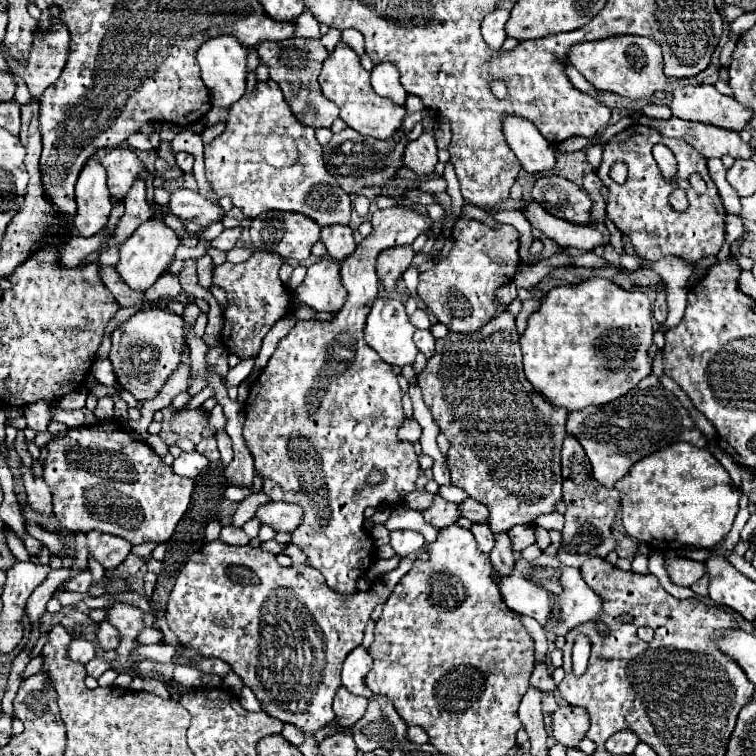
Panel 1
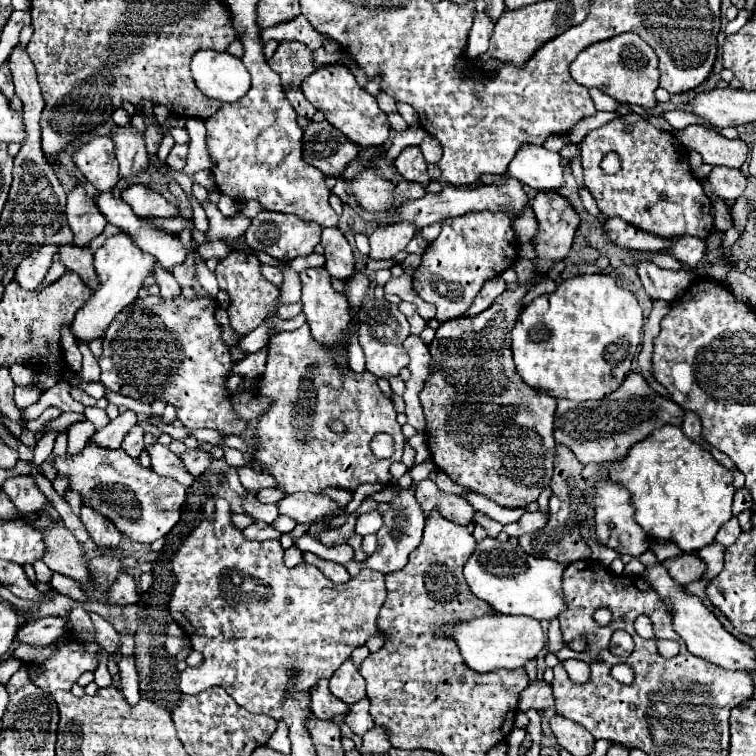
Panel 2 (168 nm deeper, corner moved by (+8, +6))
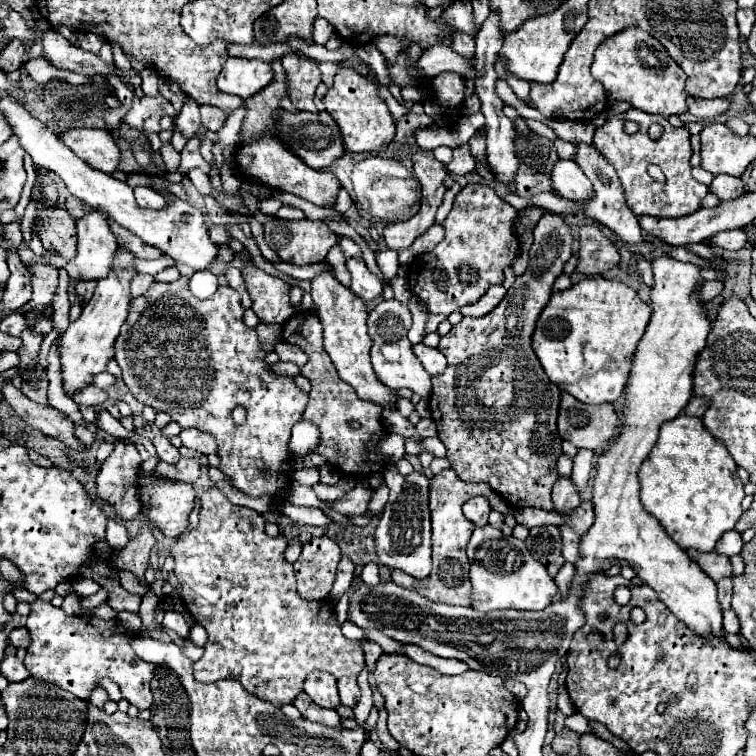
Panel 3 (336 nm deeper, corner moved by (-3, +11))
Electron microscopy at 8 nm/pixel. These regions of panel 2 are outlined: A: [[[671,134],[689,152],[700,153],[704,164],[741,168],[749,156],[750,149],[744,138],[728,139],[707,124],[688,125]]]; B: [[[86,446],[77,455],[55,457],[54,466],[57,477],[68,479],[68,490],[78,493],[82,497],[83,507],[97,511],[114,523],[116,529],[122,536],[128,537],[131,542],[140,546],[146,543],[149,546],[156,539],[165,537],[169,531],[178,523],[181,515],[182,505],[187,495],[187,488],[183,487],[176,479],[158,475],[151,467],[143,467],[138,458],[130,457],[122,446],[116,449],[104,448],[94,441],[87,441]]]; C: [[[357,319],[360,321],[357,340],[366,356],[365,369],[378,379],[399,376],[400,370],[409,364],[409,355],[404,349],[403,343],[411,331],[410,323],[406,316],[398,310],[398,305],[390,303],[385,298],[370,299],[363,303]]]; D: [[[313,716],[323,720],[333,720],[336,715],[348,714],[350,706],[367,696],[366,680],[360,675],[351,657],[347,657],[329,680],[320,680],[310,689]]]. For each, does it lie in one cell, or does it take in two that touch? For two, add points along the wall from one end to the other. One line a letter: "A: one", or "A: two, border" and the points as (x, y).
A: one
B: one
C: one
D: two, border (329, 680), (329, 690), (349, 706)

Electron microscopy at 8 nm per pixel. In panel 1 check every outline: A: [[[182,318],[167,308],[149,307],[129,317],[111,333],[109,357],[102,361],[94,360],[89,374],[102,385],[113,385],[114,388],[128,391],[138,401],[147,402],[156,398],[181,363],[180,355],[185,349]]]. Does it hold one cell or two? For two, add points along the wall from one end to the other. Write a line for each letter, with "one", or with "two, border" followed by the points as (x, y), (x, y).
A: two, border (107, 358), (111, 363), (112, 373), (118, 387)

